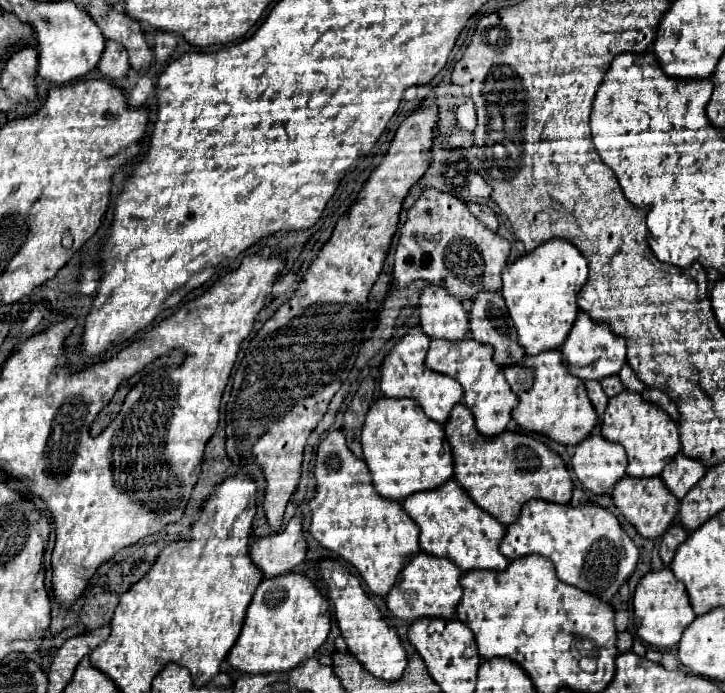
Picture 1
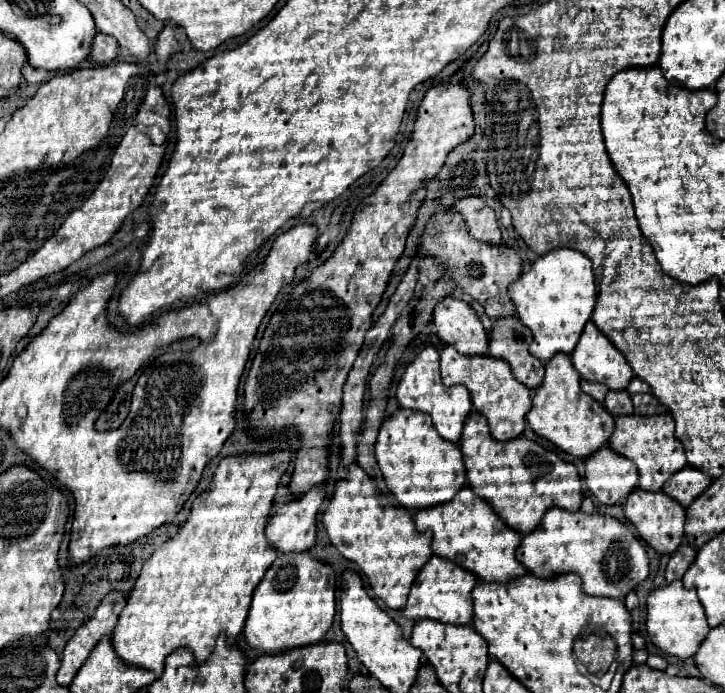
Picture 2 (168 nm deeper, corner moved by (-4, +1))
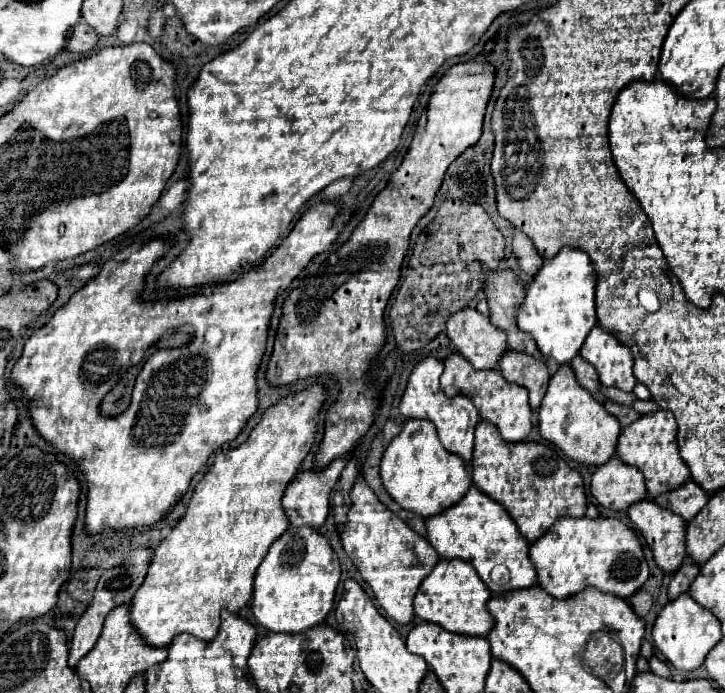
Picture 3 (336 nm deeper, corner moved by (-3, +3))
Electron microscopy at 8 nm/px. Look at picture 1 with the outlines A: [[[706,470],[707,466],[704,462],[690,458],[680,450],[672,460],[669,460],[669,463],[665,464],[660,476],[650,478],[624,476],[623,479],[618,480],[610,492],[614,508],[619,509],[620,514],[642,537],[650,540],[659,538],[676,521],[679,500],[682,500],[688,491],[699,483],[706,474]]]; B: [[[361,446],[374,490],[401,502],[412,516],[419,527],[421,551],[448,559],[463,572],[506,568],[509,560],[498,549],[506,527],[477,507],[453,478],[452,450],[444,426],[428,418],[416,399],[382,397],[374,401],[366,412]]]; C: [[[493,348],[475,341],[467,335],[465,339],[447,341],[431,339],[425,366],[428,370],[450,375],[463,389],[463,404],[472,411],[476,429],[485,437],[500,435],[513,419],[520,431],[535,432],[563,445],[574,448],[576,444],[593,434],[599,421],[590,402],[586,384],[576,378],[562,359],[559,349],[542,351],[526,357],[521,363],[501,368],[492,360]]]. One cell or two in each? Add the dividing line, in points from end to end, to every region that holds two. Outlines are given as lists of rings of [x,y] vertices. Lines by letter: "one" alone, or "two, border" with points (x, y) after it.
A: two, border (659, 476), (664, 485), (678, 500)
B: two, border (452, 478), (449, 478), (442, 485), (434, 489), (416, 491), (400, 501)
C: two, border (503, 368), (505, 381), (517, 398), (517, 402), (510, 413), (511, 418)

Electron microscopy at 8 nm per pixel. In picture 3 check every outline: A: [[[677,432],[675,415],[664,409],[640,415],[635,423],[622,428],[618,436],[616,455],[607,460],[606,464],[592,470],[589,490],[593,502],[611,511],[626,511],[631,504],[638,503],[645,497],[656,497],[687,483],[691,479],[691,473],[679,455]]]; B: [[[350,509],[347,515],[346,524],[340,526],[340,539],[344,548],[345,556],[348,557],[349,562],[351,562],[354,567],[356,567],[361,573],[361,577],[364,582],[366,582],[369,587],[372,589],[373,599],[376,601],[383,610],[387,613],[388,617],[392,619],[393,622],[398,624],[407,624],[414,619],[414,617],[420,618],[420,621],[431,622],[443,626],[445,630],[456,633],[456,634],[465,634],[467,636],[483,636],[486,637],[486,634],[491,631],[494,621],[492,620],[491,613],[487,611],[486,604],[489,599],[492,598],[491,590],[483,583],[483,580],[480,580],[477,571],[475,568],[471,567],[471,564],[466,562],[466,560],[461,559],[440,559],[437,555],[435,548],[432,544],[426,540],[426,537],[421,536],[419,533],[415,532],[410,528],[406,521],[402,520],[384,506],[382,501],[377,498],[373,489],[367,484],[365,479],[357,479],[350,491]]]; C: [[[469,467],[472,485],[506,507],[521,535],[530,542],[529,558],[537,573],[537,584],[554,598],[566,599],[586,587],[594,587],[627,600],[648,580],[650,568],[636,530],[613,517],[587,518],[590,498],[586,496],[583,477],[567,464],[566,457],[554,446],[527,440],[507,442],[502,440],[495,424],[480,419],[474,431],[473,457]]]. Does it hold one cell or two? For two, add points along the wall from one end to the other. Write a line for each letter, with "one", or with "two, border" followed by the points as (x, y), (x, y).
A: two, border (615, 455), (623, 462), (635, 466), (642, 473), (648, 496)
B: two, border (439, 558), (418, 585), (418, 589), (413, 596), (412, 610), (416, 616)
C: two, border (585, 515), (580, 517), (563, 515), (559, 517), (546, 531), (530, 543)

